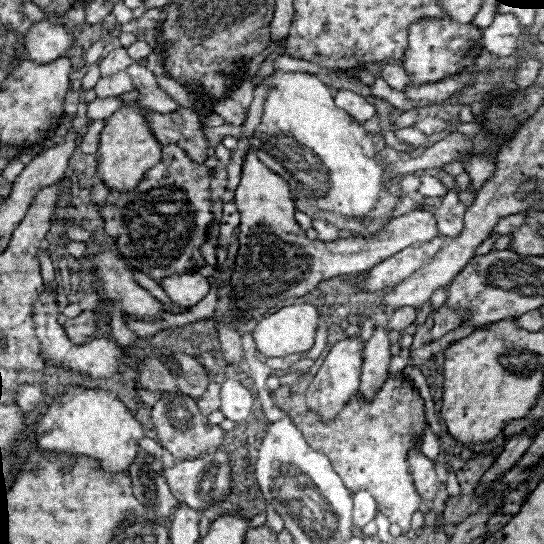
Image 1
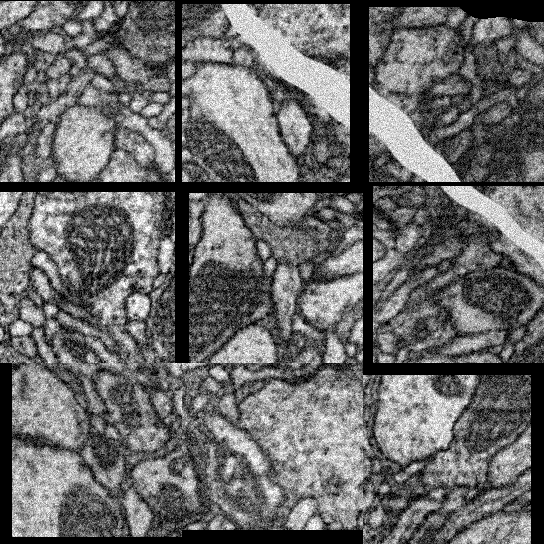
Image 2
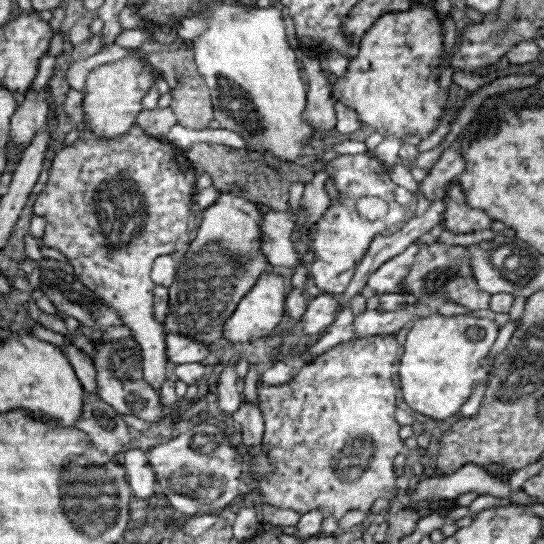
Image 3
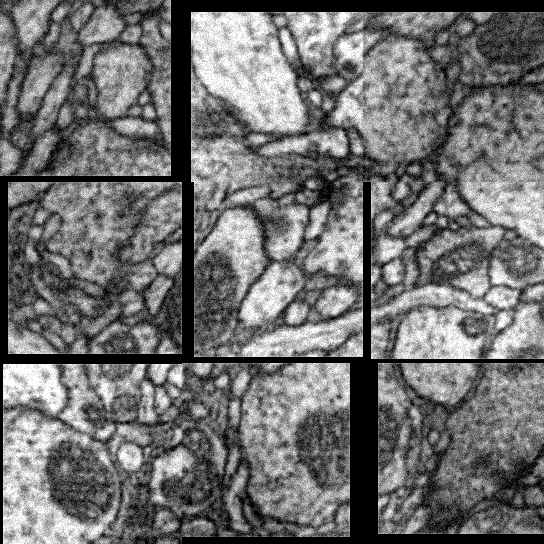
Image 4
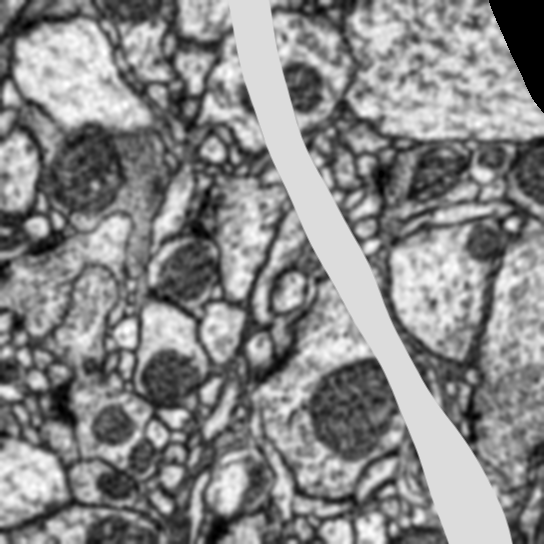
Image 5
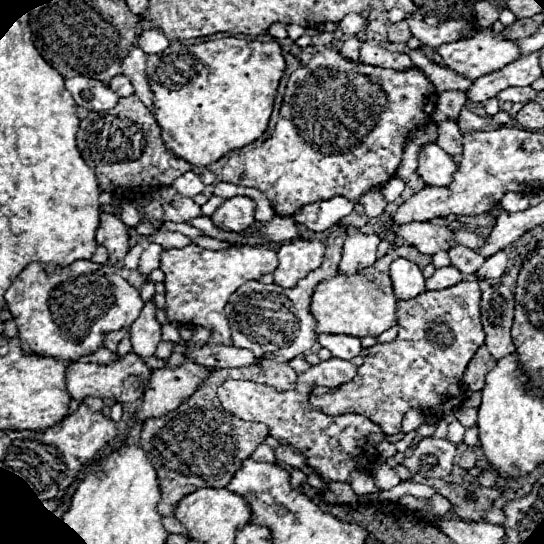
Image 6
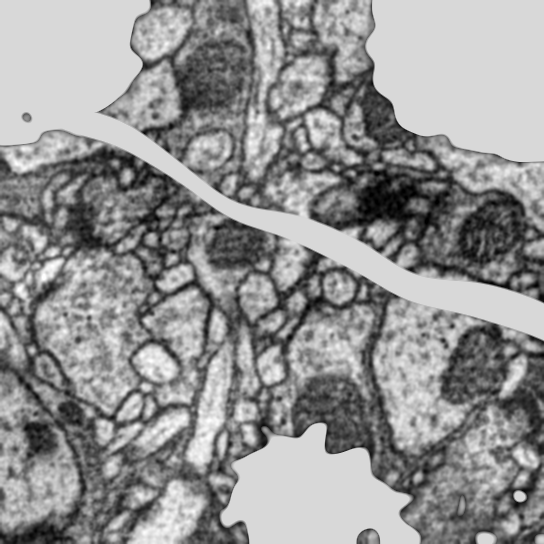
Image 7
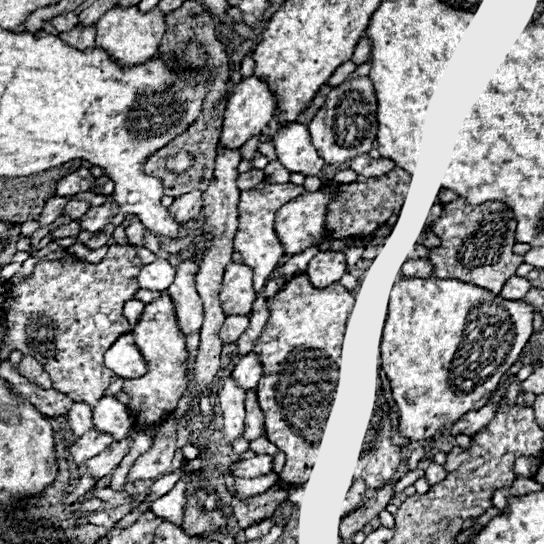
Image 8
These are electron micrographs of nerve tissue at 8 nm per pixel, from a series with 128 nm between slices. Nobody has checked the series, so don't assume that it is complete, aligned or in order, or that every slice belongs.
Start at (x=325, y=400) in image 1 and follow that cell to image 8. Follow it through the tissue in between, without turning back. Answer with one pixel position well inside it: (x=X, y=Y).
(x=328, y=268)

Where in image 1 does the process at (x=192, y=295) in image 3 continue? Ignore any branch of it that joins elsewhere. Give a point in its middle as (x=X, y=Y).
(x=276, y=261)

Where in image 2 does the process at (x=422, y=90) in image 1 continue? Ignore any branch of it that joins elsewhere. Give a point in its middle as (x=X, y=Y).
(x=455, y=87)

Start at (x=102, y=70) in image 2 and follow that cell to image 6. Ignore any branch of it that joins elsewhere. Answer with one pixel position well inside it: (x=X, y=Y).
(x=171, y=524)

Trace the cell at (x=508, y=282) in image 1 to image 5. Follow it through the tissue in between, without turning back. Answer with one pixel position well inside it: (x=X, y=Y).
(x=493, y=160)

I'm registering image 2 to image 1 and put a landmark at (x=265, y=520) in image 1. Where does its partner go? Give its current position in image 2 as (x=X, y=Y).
(x=208, y=516)

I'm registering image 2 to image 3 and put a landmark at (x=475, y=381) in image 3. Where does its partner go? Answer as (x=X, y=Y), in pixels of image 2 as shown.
(x=440, y=430)

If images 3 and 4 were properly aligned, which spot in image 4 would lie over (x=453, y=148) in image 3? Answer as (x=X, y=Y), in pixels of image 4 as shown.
(x=453, y=164)

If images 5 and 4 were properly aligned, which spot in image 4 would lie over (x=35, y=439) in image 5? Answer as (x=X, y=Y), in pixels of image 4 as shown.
(x=43, y=330)

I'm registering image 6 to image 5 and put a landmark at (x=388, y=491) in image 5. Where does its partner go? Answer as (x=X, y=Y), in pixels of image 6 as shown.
(x=393, y=33)

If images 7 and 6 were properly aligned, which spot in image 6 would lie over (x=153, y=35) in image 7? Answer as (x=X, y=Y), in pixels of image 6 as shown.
(x=204, y=518)

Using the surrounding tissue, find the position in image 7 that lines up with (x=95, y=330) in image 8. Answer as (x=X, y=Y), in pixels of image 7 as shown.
(x=114, y=338)

